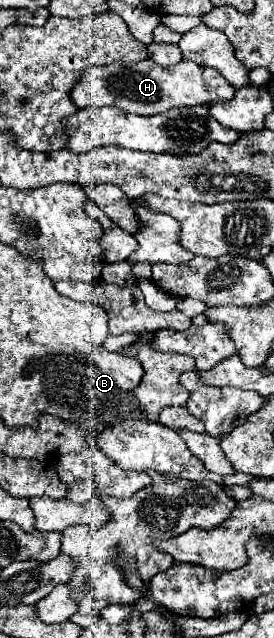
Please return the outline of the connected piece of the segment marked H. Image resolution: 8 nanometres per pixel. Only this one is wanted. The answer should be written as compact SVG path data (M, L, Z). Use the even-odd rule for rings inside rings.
M144 59L140 63L128 65L112 63L104 67L86 67L72 87L70 99L74 101L76 109L114 105L134 115L158 115L172 107L196 107L228 101L230 97L234 97L235 92L235 88L226 83L226 79L216 73L216 69L196 65L194 61L180 61L172 67L160 67L154 61Z

